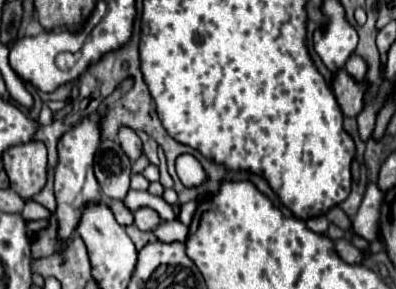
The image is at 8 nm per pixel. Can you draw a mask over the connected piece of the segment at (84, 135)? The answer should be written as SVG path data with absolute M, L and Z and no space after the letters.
M91 114L85 118L79 126L69 130L61 140L59 140L59 164L55 168L55 196L57 196L57 222L59 222L59 238L65 242L65 238L75 230L79 224L81 212L85 204L101 200L99 184L93 174L93 158L95 150L101 140L101 130L99 130L99 116Z

